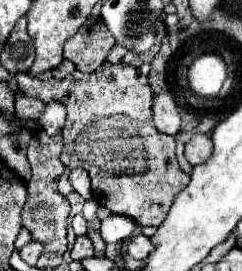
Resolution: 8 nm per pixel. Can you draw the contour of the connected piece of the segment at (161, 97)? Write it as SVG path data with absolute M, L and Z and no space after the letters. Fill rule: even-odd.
M168 90L160 92L154 98L154 124L160 132L176 136L180 132L180 112L176 108L176 102Z

